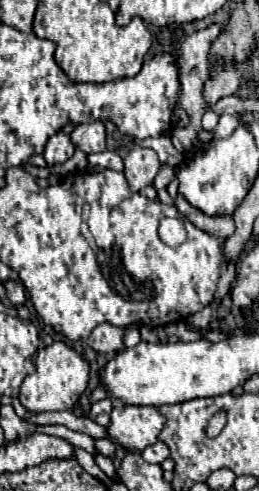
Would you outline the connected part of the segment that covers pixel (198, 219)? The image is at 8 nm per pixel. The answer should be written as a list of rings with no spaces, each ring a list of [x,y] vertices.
[[[177,194],[177,198],[175,198],[175,206],[181,214],[185,214],[185,218],[189,222],[193,222],[197,228],[215,236],[221,242],[225,242],[235,232],[235,222],[231,218],[227,218],[227,216],[207,216],[201,210],[193,208],[181,194]]]

